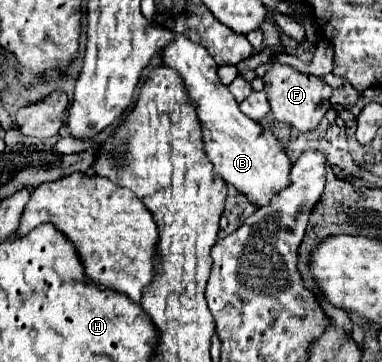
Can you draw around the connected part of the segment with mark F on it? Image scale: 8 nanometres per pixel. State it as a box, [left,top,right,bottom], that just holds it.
[263,62,331,132]

